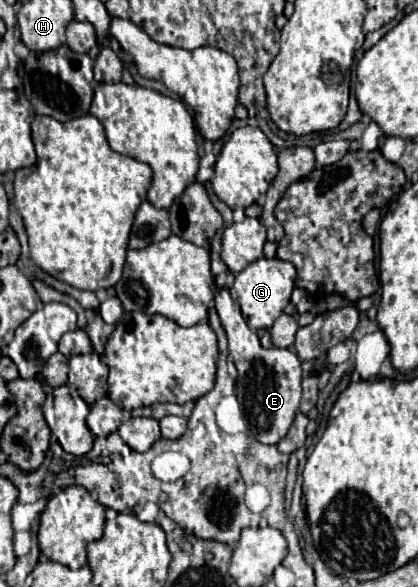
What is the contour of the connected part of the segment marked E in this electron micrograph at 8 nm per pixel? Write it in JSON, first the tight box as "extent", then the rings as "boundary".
{"extent":[215,289,301,445],"boundary":[[[219,289],[215,293],[215,309],[221,313],[221,323],[229,339],[229,357],[237,367],[237,399],[241,403],[249,437],[265,445],[277,445],[289,431],[301,401],[301,361],[289,349],[265,349],[257,333],[245,323],[241,309],[231,291]]]}

